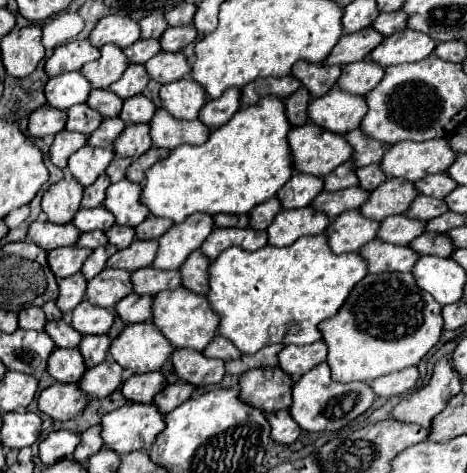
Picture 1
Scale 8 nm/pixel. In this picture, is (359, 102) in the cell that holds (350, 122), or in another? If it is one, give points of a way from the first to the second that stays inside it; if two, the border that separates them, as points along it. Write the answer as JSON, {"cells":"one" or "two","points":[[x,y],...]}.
{"cells":"one","points":[[354,118]]}

